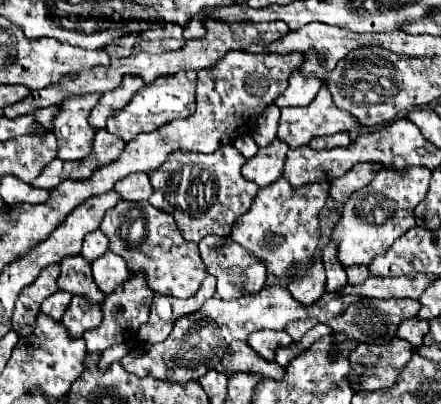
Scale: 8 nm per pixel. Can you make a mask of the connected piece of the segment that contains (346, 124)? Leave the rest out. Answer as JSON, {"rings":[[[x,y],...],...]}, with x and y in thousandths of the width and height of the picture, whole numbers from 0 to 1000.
{"rings":[[[730,215],[721,225],[721,235],[712,240],[712,250],[694,265],[649,265],[639,270],[639,285],[635,285],[635,309],[630,309],[630,344],[644,349],[653,364],[680,364],[680,359],[694,359],[703,354],[707,339],[717,334],[753,334],[753,329],[812,329],[821,324],[825,314],[816,309],[816,300],[794,285],[789,275],[776,275],[757,260],[753,250],[753,235],[739,215]]]}

